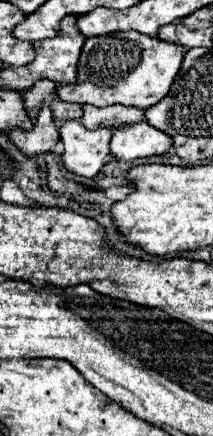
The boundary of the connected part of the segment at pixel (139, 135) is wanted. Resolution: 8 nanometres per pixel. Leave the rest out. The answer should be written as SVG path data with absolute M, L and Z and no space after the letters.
M148 122L114 128L110 140L110 152L118 160L136 160L154 154L166 154L170 148L170 136L150 126Z

